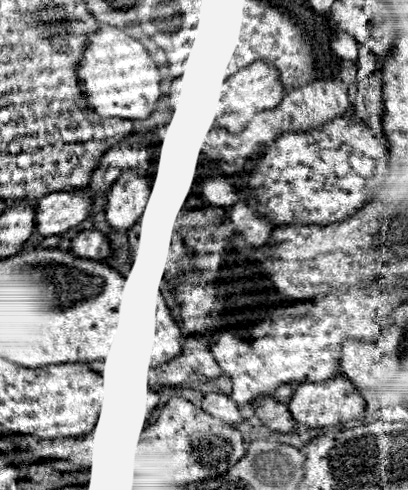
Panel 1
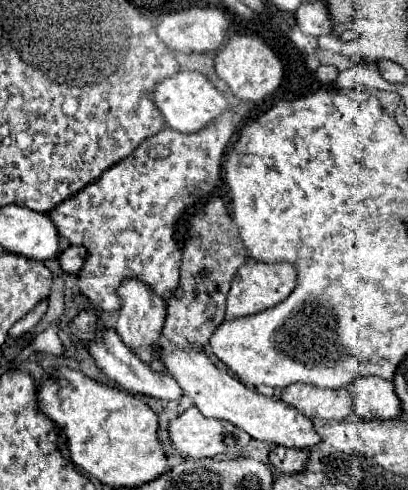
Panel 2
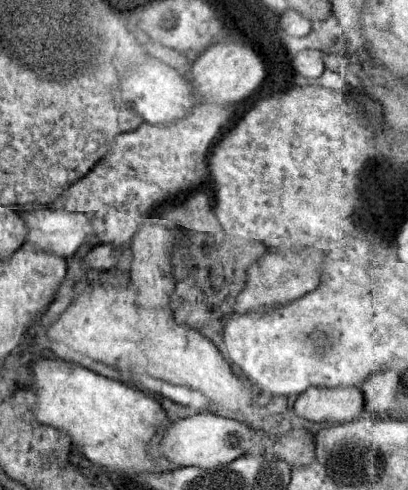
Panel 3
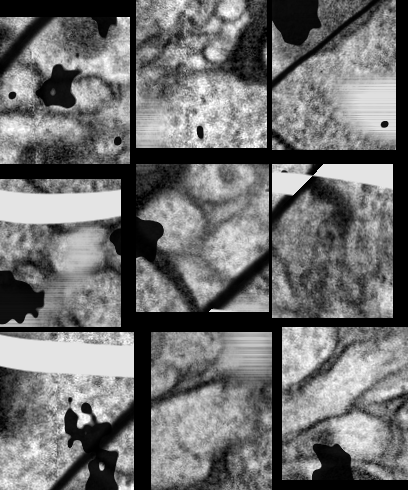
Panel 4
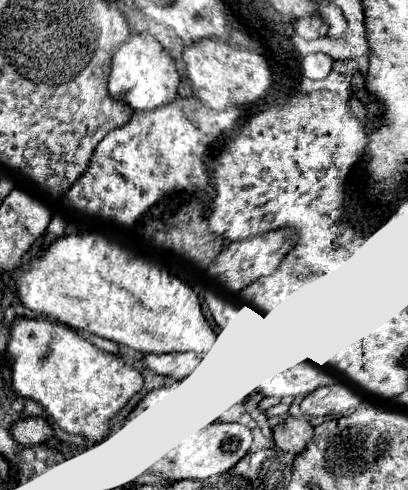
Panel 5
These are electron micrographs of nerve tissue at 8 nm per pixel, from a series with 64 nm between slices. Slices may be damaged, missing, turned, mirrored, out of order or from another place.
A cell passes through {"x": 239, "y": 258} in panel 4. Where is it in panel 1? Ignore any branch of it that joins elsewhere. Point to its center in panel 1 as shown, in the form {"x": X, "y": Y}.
{"x": 122, "y": 81}

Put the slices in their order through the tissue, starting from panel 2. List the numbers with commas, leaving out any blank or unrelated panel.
2, 4, 3, 5, 1

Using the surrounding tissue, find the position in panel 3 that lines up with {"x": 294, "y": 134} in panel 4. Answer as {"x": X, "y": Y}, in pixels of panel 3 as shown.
{"x": 77, "y": 163}

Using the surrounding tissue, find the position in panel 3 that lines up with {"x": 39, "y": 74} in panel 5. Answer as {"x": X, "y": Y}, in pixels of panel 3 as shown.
{"x": 35, "y": 59}

